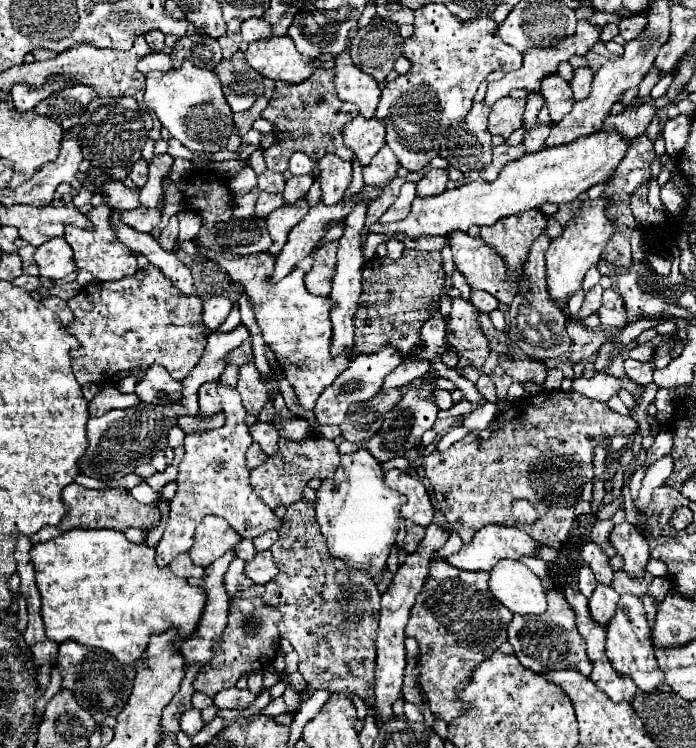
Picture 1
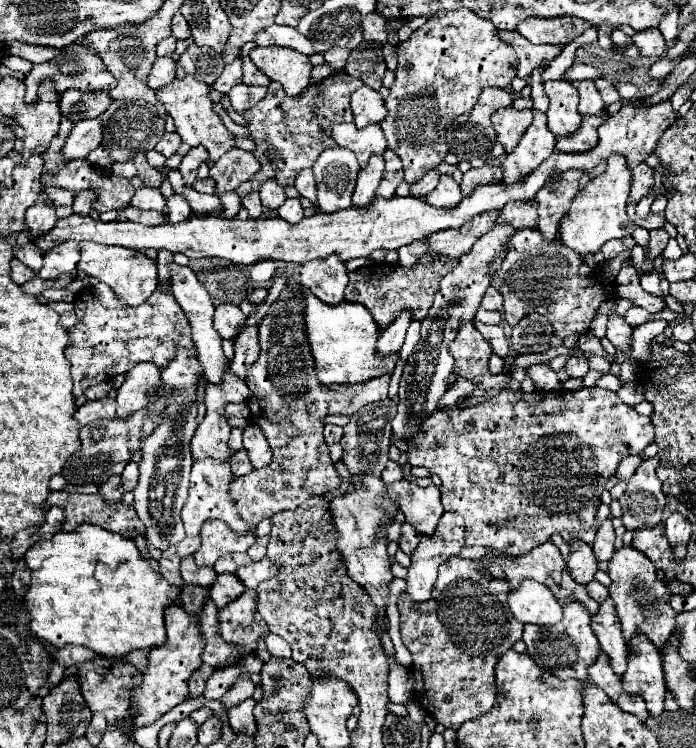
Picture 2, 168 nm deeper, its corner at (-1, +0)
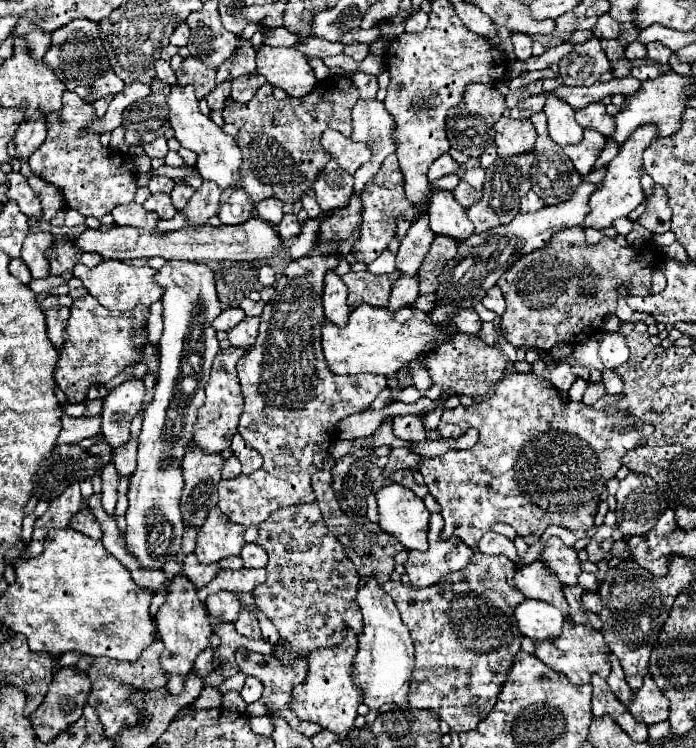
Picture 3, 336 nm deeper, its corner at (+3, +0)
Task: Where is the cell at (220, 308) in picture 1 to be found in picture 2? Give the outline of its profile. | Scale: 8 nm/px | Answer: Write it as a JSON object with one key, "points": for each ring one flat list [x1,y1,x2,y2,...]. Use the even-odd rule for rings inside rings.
{"points":[[221,304,215,308,213,316,213,326,219,332,221,338,235,338,237,336,237,326,245,320,245,314,241,312,239,306,233,304]]}

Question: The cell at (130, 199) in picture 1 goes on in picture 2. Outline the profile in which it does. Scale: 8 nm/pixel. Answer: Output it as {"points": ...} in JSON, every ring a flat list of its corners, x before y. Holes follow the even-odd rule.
{"points":[[137,188,131,200,131,206,141,208,141,210,159,210,159,212,167,212,165,200,161,196,161,192,157,188]]}

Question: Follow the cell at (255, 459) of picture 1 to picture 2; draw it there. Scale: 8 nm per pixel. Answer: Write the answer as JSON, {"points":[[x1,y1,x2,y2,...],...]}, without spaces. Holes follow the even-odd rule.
{"points":[[239,450,239,452,233,454,233,458,231,458,231,470,233,470,235,476,253,472,253,464,249,464,249,454,245,450]]}

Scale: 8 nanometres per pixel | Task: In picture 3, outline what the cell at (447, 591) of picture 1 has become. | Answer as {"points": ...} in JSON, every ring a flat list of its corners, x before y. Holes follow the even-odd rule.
{"points":[[475,552,467,564,467,568,463,570,457,570,457,572,451,572,447,576,443,576,437,584,433,586,427,586,427,588,413,588,411,584,403,584,403,582,385,582,383,584,383,590,393,598,399,614,401,614,401,620,403,624,409,628,411,632,411,638,413,638,413,646,415,646,415,670,413,670,413,676,411,676,411,686,409,686,409,704,413,708,425,708,425,710,433,710,441,716,441,720,445,720,453,732,465,732,465,730,473,730,477,726,477,716,471,716,467,712,467,708,481,708,483,712,489,712,497,700,497,694,501,692,503,684,505,684,505,676,509,672,509,666,513,666,513,660,517,656,517,652,521,650,521,630,517,628,517,622,515,622,515,616,513,616,513,610,515,606,525,598,519,588,515,586,515,570,517,566,507,558,507,556,487,556,487,554,481,554,481,552]]}

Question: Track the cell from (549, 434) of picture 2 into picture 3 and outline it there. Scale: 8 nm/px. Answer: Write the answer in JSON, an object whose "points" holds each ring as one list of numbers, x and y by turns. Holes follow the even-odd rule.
{"points":[[533,372,507,374,497,384,491,398,483,398,473,406,443,410,439,422,443,438,461,436,469,428,479,430,479,442,471,450,451,450,433,460,421,458,419,472,425,478,425,486,441,506,441,516,445,520,443,536,457,536,471,548,477,548,481,536,497,522,513,526,527,544,535,544,549,526,561,526,571,530,577,538,585,538,587,530,593,526,599,496,621,468,621,458,653,432,653,426,641,424,641,420,621,414,607,416,605,412,597,412,581,402,569,402,563,406,559,392,553,386,543,386,543,378],[617,424,623,424,627,432,617,432]]}

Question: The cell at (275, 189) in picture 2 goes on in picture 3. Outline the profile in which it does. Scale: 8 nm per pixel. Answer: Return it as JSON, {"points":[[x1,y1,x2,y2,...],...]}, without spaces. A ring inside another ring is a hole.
{"points":[[267,198,267,200,261,200,261,202,257,202,257,212,259,212,259,216,265,220,265,222,269,222,269,224,279,224,281,222,281,218,283,218,283,210,281,210,281,200,277,200,277,198]]}

